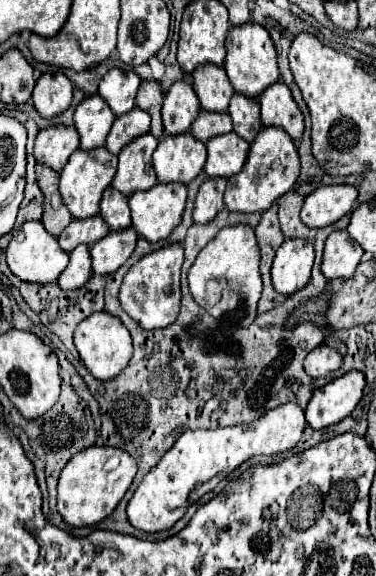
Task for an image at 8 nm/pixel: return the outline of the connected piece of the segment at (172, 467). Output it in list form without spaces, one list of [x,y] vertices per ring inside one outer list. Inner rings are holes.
[[[286,403],[272,411],[268,411],[262,419],[236,425],[236,427],[220,427],[220,429],[196,429],[182,433],[174,447],[160,459],[160,463],[142,479],[134,497],[128,503],[128,521],[146,533],[158,533],[170,529],[190,505],[202,501],[202,497],[216,489],[220,481],[224,481],[232,471],[236,471],[250,457],[270,457],[296,447],[306,429],[304,409]]]

